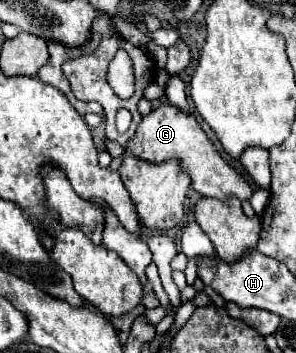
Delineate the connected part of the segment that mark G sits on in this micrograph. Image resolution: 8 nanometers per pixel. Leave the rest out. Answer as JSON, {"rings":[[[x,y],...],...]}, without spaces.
{"rings":[[[160,105],[156,107],[150,115],[146,115],[138,129],[136,135],[124,145],[124,155],[118,159],[112,159],[110,169],[120,169],[122,159],[124,157],[138,157],[144,159],[148,163],[166,163],[176,159],[180,163],[180,167],[184,169],[184,173],[188,173],[190,181],[192,181],[192,189],[200,195],[206,197],[216,197],[216,199],[228,199],[230,195],[238,197],[240,201],[250,199],[250,193],[254,190],[246,181],[244,177],[234,171],[214,149],[214,145],[210,143],[210,139],[206,137],[206,133],[202,131],[202,127],[198,125],[194,115],[186,115],[182,113],[178,107],[174,105]]]}

